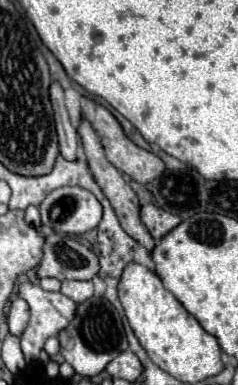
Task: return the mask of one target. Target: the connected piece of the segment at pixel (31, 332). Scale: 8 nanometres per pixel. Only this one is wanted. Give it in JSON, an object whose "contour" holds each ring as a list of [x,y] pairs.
{"contour":[[[20,284],[20,296],[30,304],[30,322],[22,334],[22,352],[26,362],[36,362],[44,342],[72,322],[78,304],[62,292],[46,292],[38,284]]]}

